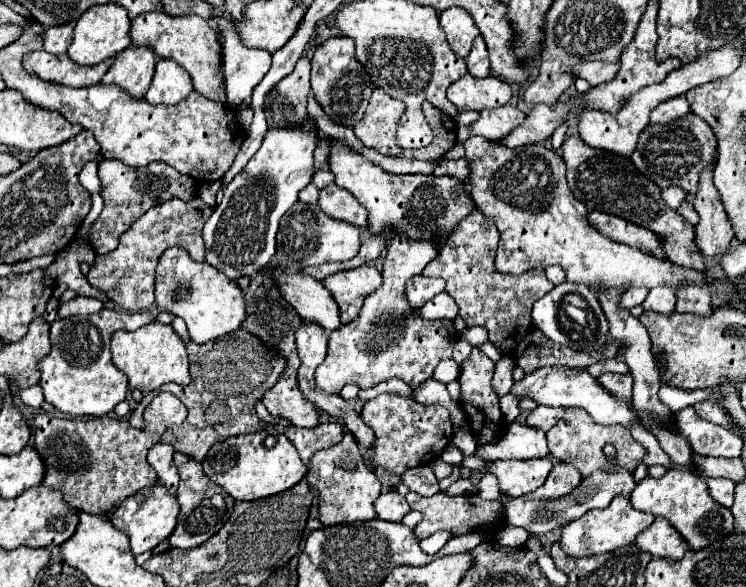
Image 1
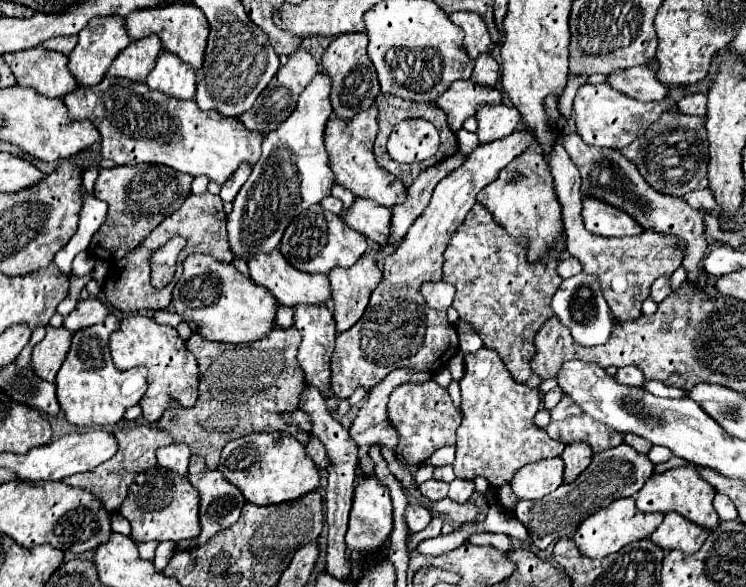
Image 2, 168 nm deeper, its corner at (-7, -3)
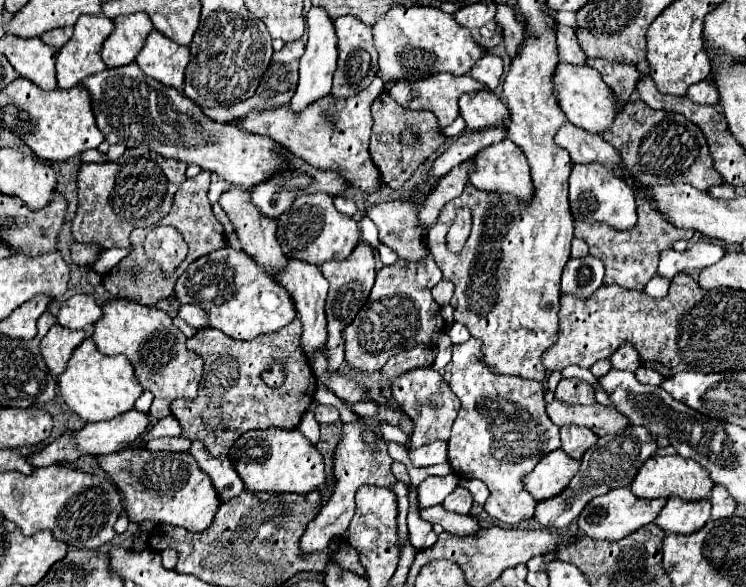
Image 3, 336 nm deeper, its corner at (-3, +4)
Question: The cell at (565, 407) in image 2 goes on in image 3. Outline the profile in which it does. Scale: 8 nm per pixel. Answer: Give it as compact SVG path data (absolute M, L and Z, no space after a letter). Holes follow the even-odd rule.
M562 378L554 396L566 404L594 404L594 388L578 378Z

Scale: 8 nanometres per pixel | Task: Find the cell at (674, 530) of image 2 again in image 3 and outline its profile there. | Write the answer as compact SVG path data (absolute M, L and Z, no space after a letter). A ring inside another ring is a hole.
M668 498L666 506L656 518L656 524L668 534L692 534L700 530L710 518L710 500L680 500Z

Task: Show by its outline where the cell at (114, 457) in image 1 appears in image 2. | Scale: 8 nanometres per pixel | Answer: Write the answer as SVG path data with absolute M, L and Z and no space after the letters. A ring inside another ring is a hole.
M134 425L130 429L118 429L112 435L118 441L118 451L112 459L108 459L106 463L102 463L102 467L96 467L88 473L76 473L72 477L62 479L70 487L78 487L78 489L84 489L84 491L92 493L108 513L116 513L120 509L120 505L122 505L122 501L128 493L128 487L132 485L132 481L136 479L138 473L144 473L144 471L156 467L156 449L172 443L170 433L152 431L146 425Z

